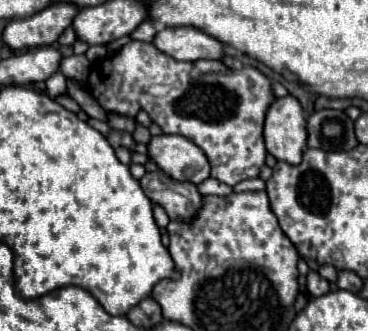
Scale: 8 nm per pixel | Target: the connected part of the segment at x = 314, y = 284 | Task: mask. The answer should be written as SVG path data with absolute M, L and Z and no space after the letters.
M311 270L309 274L307 274L307 290L313 294L313 296L321 296L321 294L325 294L325 292L329 292L329 282L323 278L323 276L319 276L319 272L315 272L315 270Z

